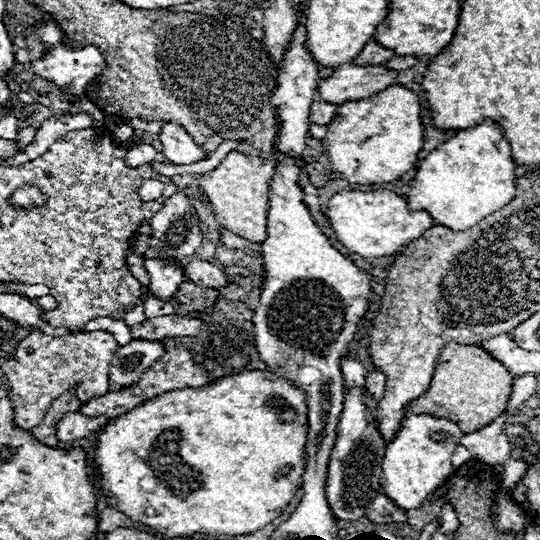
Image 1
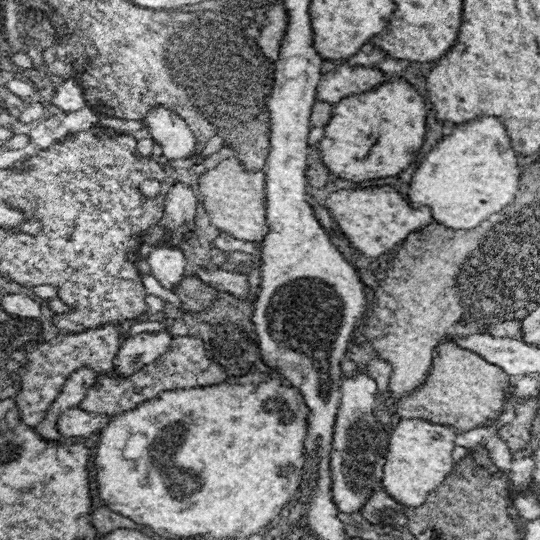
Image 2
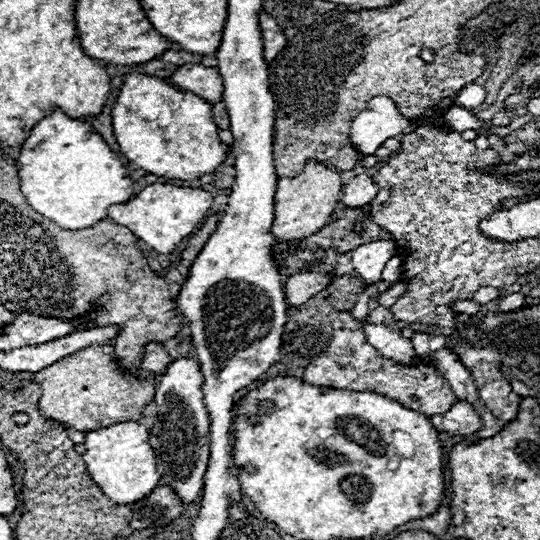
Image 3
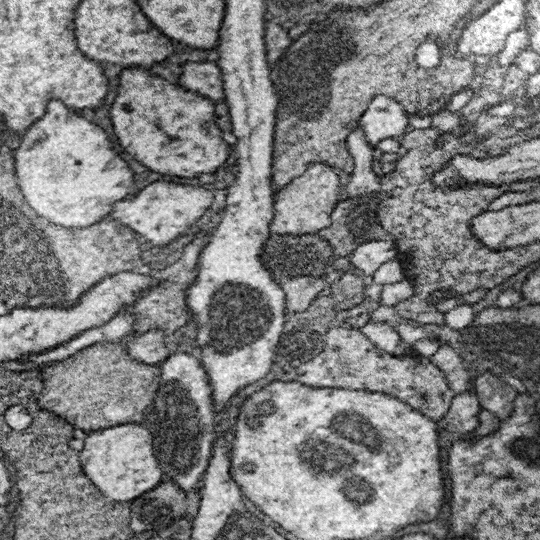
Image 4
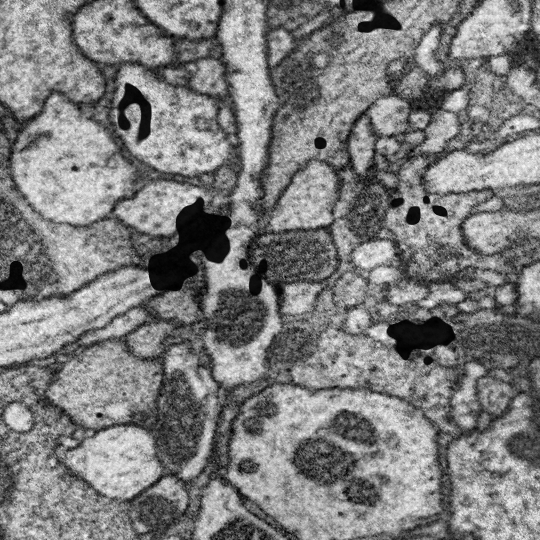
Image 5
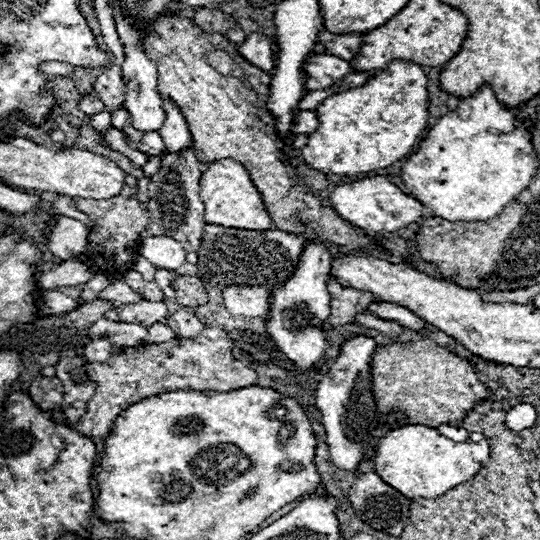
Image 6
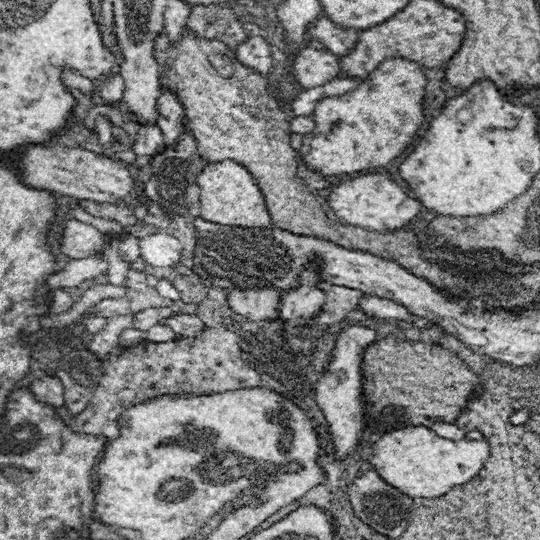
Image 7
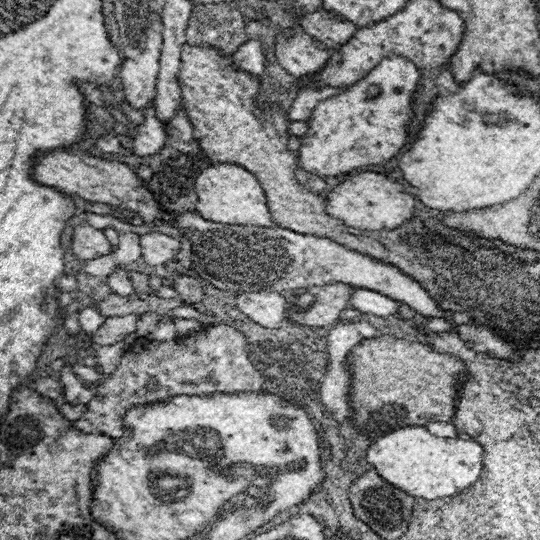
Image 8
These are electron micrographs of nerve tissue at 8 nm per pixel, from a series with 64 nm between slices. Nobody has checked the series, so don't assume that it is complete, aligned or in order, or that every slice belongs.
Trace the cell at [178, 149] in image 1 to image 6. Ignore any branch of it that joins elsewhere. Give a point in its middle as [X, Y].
[142, 100]

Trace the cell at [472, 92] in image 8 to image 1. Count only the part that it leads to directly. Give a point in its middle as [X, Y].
[471, 176]

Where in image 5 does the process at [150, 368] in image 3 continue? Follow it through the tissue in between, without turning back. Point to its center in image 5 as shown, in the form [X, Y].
[144, 343]

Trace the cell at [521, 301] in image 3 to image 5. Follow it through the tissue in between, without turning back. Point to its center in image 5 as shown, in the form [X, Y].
[505, 295]

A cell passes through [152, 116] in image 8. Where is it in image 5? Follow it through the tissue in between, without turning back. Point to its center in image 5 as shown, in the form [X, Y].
[387, 146]

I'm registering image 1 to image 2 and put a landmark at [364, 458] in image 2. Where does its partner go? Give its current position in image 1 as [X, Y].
[364, 458]

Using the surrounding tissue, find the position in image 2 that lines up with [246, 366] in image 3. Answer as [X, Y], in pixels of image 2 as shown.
[293, 366]

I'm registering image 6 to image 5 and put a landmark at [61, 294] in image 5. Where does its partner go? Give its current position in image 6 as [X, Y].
[478, 294]

